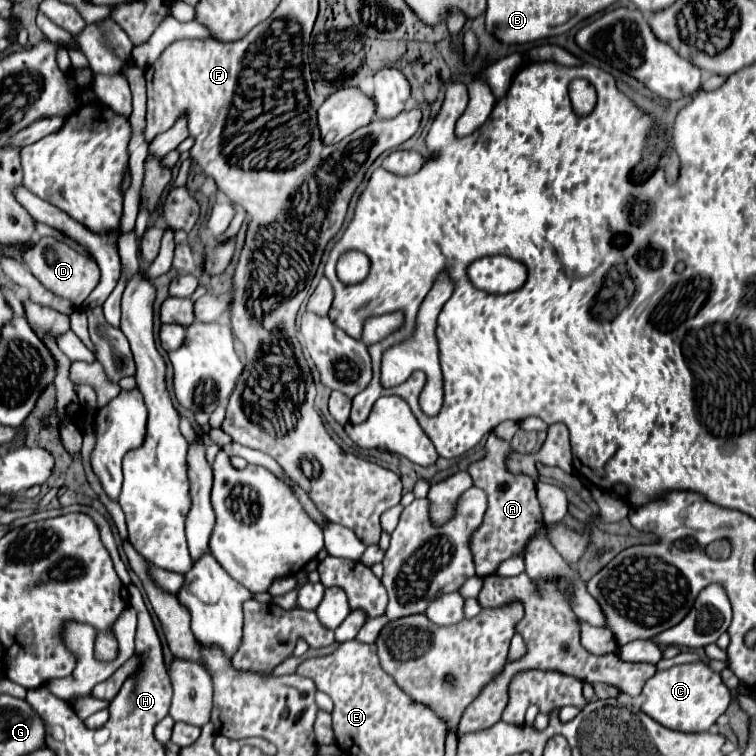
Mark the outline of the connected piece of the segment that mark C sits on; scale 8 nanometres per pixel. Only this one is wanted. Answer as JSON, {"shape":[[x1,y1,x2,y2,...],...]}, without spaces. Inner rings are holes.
{"shape":[[686,663,674,665,666,671,658,671,646,685,644,685,644,703,642,711,648,713,654,721,664,727,676,731,708,731,716,719,728,709,732,695,730,689,724,685,718,673,714,673,704,663]]}

